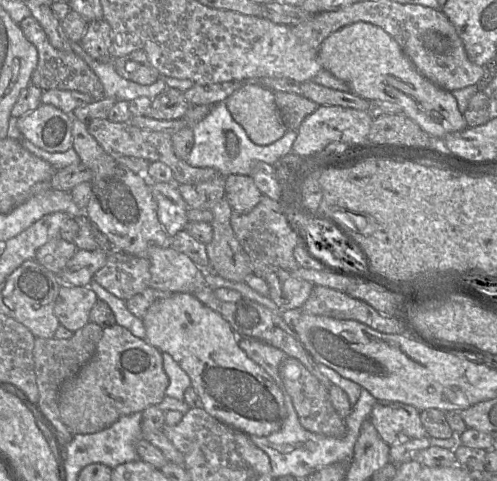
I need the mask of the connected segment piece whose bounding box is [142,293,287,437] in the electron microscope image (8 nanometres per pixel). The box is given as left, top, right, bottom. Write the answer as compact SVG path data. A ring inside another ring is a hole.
M174 293L155 301L142 319L145 341L168 353L187 373L202 408L222 423L247 435L268 436L281 429L287 409L272 378L238 345L228 322L190 293Z

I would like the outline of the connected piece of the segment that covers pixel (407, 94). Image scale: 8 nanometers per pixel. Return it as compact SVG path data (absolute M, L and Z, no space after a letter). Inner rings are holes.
M359 21L340 28L321 43L318 57L322 68L345 82L351 93L371 102L397 104L404 115L435 140L467 128L453 94L426 79L399 44L379 26Z

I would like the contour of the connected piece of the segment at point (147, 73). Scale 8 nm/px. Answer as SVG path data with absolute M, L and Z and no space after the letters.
M133 51L122 57L111 59L117 73L141 85L150 85L160 77L159 71L152 66L144 51Z

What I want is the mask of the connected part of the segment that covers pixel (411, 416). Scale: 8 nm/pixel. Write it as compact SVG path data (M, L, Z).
M377 400L372 408L370 421L389 447L427 436L420 411L401 402Z

